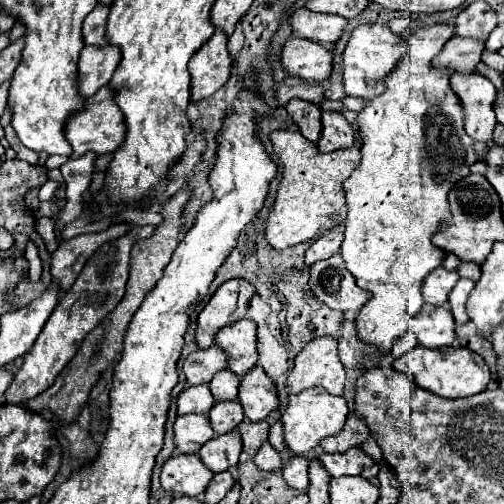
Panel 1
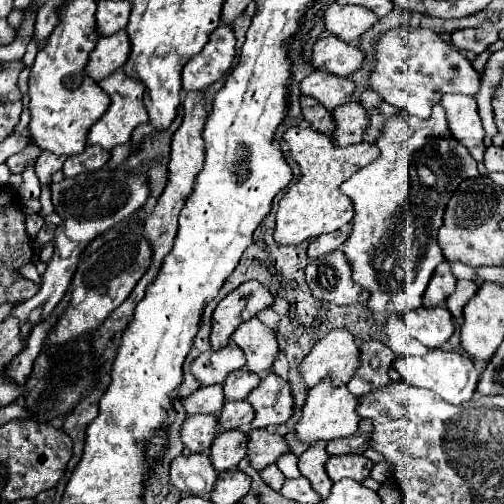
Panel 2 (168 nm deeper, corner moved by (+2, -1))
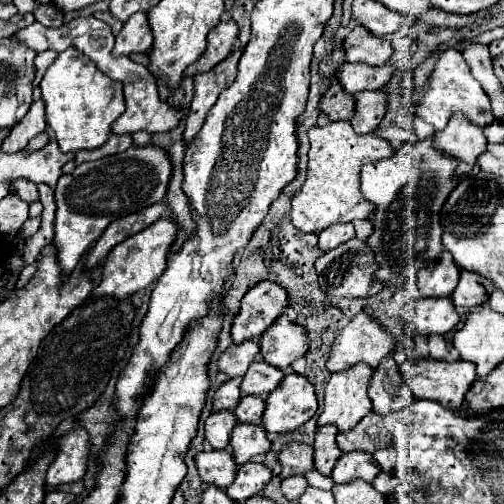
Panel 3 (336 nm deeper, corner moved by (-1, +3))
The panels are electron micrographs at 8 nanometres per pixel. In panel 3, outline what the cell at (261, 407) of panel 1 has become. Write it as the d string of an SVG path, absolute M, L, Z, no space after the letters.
M286 375L284 383L266 399L264 429L290 433L314 417L318 409L314 385L302 375Z

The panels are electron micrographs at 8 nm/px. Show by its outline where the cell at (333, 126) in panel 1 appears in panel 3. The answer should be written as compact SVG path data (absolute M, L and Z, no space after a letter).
M360 91L356 97L356 115L352 117L352 127L356 133L370 133L384 119L388 109L388 93L378 91Z

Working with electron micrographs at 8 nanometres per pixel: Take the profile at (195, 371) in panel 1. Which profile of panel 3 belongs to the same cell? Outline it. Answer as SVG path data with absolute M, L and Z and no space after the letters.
M250 339L250 341L244 341L240 345L230 345L220 361L218 361L218 367L222 373L228 373L228 377L238 377L238 375L244 375L248 371L248 367L256 361L260 353L260 345L258 341Z

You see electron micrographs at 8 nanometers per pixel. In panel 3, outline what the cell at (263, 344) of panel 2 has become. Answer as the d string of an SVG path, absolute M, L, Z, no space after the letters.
M282 315L260 337L260 353L266 363L288 369L294 359L304 357L308 351L308 331Z

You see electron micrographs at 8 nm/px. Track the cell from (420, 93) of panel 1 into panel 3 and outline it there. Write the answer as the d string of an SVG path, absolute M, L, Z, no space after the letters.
M430 139L418 141L416 145L402 145L392 157L362 167L362 193L376 205L372 219L374 233L366 243L372 247L376 263L380 263L376 277L382 283L404 285L408 277L416 277L426 261L440 255L440 209L450 191L458 185L454 169L456 161L440 155Z

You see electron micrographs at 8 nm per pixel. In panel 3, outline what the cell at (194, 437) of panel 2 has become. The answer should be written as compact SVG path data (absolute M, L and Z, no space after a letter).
M220 411L220 413L212 413L206 423L206 441L210 443L212 449L226 449L230 443L230 433L236 427L238 419L232 411Z

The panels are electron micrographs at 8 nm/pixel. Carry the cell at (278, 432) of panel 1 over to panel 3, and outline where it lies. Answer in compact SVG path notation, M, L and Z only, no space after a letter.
M312 471L312 475L304 475L304 477L308 479L308 483L310 483L312 487L318 487L318 489L324 489L324 491L330 491L330 489L336 485L332 477L322 475L322 473L318 473L318 471Z

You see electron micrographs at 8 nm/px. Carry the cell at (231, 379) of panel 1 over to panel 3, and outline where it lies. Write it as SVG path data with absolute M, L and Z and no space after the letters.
M256 361L246 371L244 381L240 385L242 395L260 395L266 399L284 379L284 373L278 367L272 367L266 361Z

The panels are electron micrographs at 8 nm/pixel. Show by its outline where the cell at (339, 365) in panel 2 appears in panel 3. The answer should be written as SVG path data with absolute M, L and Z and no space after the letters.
M360 313L336 337L328 359L328 369L332 373L346 371L360 361L368 363L370 367L378 367L380 361L394 351L394 347L396 337L388 333L374 317Z

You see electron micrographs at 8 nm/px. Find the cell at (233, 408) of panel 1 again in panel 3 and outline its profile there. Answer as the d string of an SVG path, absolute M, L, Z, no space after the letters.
M242 397L234 415L242 423L262 423L262 413L266 409L266 401L262 397Z

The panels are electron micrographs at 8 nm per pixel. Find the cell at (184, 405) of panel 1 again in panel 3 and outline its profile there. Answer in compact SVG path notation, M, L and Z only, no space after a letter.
M234 377L230 381L226 381L216 393L214 393L214 403L212 403L212 411L218 413L218 411L234 411L234 407L238 405L242 393L240 393L240 383L242 383L242 377Z

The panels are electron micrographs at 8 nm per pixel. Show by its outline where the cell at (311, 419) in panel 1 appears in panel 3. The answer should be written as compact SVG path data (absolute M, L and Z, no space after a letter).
M366 363L332 373L326 385L324 411L318 417L318 425L334 423L340 431L354 429L358 421L370 413L368 383L372 373L374 369Z

